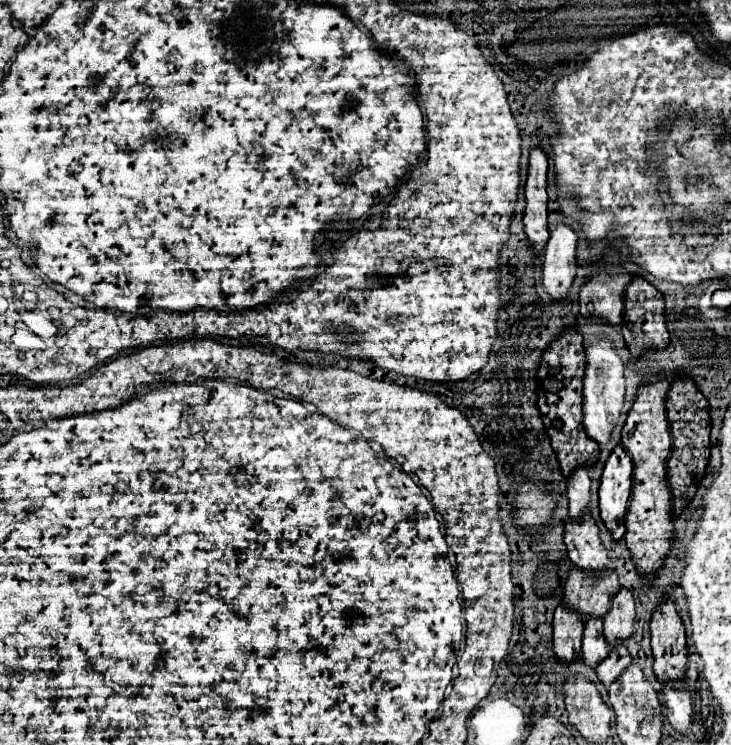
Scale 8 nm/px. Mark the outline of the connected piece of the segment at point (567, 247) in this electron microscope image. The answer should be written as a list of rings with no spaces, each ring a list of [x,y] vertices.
[[[558,224],[552,230],[542,260],[542,286],[550,294],[552,302],[562,302],[568,298],[574,276],[576,276],[576,232],[566,224]]]

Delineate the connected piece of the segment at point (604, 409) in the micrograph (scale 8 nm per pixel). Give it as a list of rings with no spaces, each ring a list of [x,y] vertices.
[[[592,340],[586,346],[586,372],[584,372],[584,430],[598,444],[606,444],[620,418],[624,404],[624,364],[616,356],[610,340]]]

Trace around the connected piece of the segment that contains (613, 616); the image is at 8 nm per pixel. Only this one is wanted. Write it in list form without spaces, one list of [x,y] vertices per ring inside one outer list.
[[[622,588],[614,600],[608,616],[604,618],[604,640],[610,648],[616,646],[618,640],[628,640],[634,634],[634,620],[636,620],[636,610],[634,610],[634,598],[632,592]]]

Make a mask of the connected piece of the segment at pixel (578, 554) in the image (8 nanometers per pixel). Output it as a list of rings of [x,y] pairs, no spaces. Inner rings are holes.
[[[590,514],[584,516],[584,524],[572,524],[572,520],[566,524],[564,544],[568,548],[568,558],[576,568],[594,576],[610,568],[610,558],[600,542],[598,526]]]

